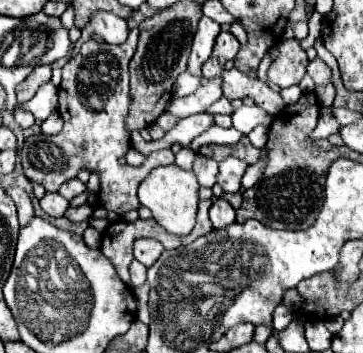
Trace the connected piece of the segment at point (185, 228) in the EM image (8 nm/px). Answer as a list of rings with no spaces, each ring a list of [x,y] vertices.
[[[176,164],[154,168],[138,188],[140,204],[152,212],[152,218],[174,236],[188,236],[196,222],[198,206],[198,180],[192,170],[182,170]]]

